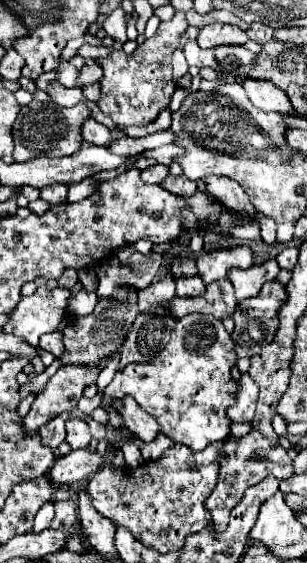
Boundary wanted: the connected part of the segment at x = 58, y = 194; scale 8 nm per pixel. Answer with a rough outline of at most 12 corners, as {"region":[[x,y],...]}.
{"region":[[46,186],[40,198],[50,204],[66,202],[68,186]]}

